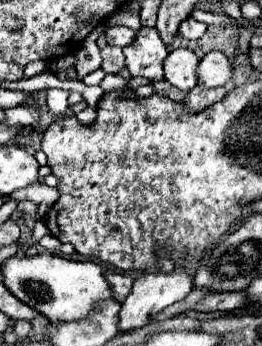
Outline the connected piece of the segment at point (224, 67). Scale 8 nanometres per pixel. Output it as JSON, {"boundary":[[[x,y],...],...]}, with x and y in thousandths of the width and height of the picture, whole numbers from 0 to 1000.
{"boundary":[[[802,147],[779,159],[756,194],[756,234],[779,240],[794,257],[863,246],[885,234],[885,188],[870,165],[840,147]]]}

